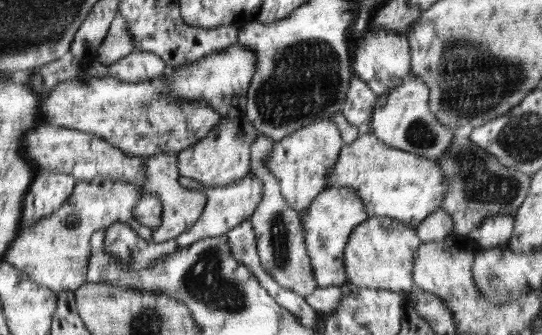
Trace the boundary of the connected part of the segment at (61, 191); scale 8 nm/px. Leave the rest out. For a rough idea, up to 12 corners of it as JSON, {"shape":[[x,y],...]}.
{"shape":[[34,174],[19,226],[55,212],[76,182],[70,174]]}

